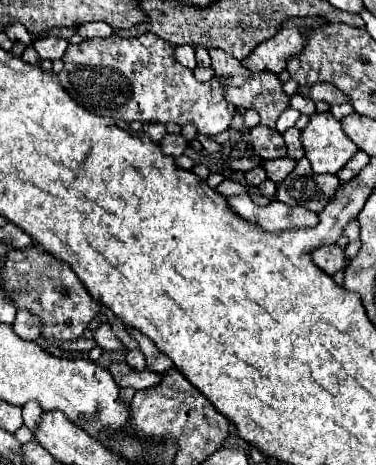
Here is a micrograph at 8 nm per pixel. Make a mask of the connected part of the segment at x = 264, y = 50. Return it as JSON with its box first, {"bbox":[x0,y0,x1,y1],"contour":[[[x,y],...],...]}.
{"bbox":[242,18,305,74],"contour":[[[297,18],[295,22],[285,22],[285,26],[267,42],[259,44],[253,54],[249,54],[242,61],[242,64],[249,70],[271,70],[273,74],[279,74],[285,70],[287,58],[291,52],[299,54],[303,50],[305,38],[297,28]]]}

